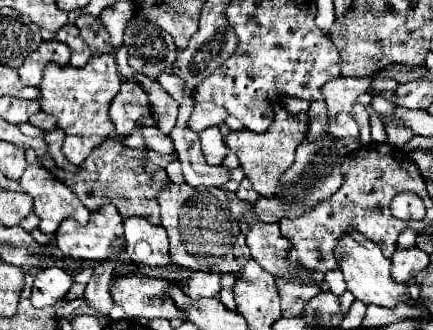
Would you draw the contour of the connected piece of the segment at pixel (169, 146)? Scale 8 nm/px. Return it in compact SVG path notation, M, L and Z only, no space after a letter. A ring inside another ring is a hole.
M151 126L151 128L141 128L141 136L145 138L145 146L147 150L155 150L159 154L173 154L175 148L173 148L173 142L169 136L161 134L159 128Z

